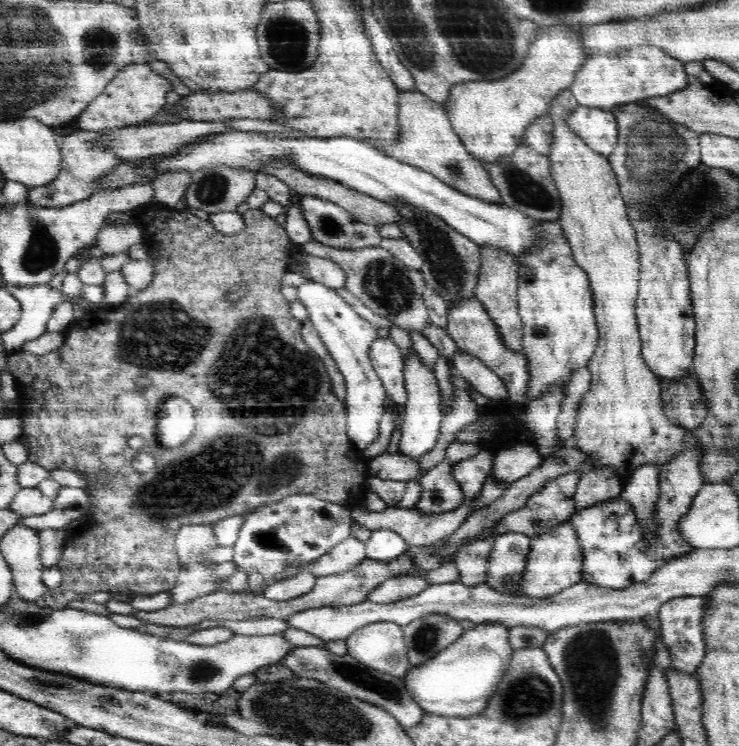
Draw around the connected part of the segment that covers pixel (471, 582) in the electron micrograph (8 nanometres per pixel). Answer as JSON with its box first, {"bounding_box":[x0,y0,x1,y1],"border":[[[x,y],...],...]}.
{"bounding_box":[453,539,493,586],"border":[[[493,539],[477,540],[462,546],[453,556],[460,571],[460,582],[466,586],[478,586],[486,582],[487,558],[493,547]]]}

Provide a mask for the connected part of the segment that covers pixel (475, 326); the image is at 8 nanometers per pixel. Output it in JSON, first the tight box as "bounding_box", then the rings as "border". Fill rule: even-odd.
{"bounding_box":[446,296,530,404],"border":[[[476,296],[460,301],[449,308],[446,329],[456,343],[457,350],[476,356],[500,376],[504,386],[508,389],[510,401],[514,404],[522,404],[526,401],[526,390],[528,390],[528,382],[530,382],[530,367],[526,361],[526,353],[522,350],[514,353],[514,351],[506,349],[506,344],[500,339],[500,331],[498,331],[494,319],[490,318],[488,311],[482,307],[482,303]]]}

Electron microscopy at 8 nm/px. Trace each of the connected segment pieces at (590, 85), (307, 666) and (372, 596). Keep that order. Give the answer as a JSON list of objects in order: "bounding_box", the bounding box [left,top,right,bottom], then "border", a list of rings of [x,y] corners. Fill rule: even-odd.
[{"bounding_box":[571,45,688,109],"border":[[[638,45],[620,54],[594,54],[582,64],[571,84],[572,94],[579,105],[604,109],[624,103],[666,96],[688,86],[688,73],[684,61],[668,55],[662,48],[652,45]]]},{"bounding_box":[282,647,426,729],"border":[[[296,647],[282,664],[299,677],[319,680],[328,687],[340,690],[350,697],[386,709],[386,712],[394,716],[403,729],[416,726],[426,713],[412,699],[401,677],[375,670],[352,656],[337,656],[320,647]]]},{"bounding_box":[366,575,430,603],"border":[[[400,575],[378,584],[378,588],[374,588],[366,596],[366,600],[374,603],[391,603],[408,598],[408,596],[416,596],[420,591],[426,590],[428,586],[430,586],[430,581],[422,577]]]}]

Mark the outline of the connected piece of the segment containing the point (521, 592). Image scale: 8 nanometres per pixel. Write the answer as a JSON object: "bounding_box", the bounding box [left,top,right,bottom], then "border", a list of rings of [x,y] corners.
{"bounding_box":[508,520,582,599],"border":[[[566,520],[554,525],[544,534],[532,538],[522,582],[514,582],[508,591],[514,596],[541,599],[562,592],[565,588],[580,582],[582,575],[582,547],[578,543],[578,533],[574,525]]]}

